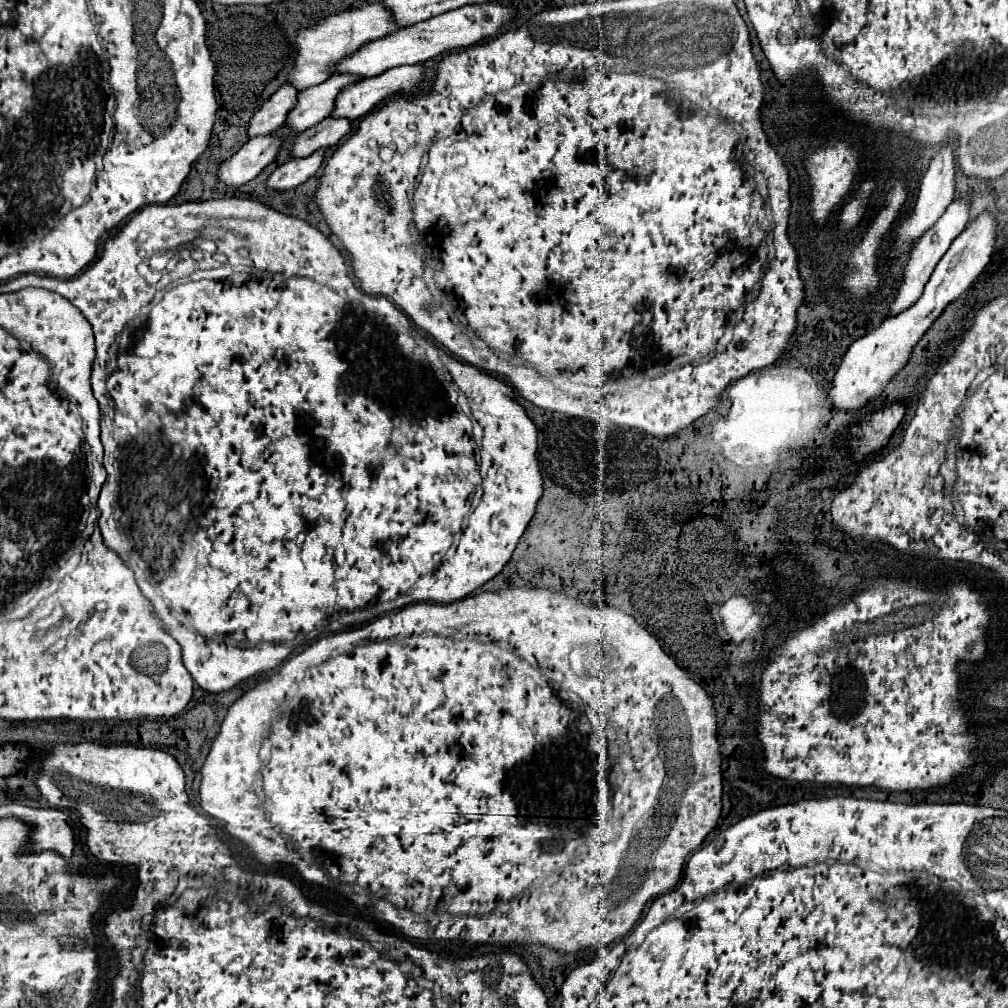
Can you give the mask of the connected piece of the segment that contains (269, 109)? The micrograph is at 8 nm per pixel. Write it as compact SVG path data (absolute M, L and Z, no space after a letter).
M284 83L252 117L248 125L248 135L266 135L280 129L298 101L298 91L290 83Z

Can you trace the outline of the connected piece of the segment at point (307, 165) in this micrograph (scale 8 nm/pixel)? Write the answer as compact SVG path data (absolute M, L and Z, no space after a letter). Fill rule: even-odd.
M316 149L312 155L308 157L294 157L290 161L286 161L284 165L280 165L268 179L268 187L270 189L294 189L298 185L302 185L304 181L308 181L322 165L326 155L326 149Z

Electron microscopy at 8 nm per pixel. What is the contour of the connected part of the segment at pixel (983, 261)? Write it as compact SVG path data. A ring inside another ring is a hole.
M984 211L974 221L970 221L966 225L966 229L952 241L950 249L936 265L920 299L912 307L904 309L902 313L886 317L878 329L860 337L858 341L854 341L848 347L848 351L836 371L836 377L832 381L832 389L830 389L830 401L836 407L856 409L856 407L866 405L870 399L874 399L882 393L884 385L898 373L898 369L904 367L904 363L910 357L912 347L928 331L928 327L942 313L942 309L950 301L958 299L976 281L976 277L988 267L988 263L994 255L996 227L998 227L998 221L994 219L994 215L990 211Z

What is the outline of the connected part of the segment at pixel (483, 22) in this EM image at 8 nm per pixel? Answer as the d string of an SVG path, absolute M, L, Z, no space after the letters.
M484 3L484 5L466 5L442 15L436 15L432 19L426 19L422 23L404 27L396 31L394 35L388 35L386 39L378 39L376 43L368 43L362 47L362 51L356 51L350 55L350 59L342 59L338 63L336 73L356 73L362 77L374 77L380 75L392 67L398 65L414 65L414 63L424 63L432 57L438 57L440 53L454 51L454 49L466 49L470 45L476 45L500 31L502 25L512 21L516 17L518 9L514 7L504 7L500 3Z

